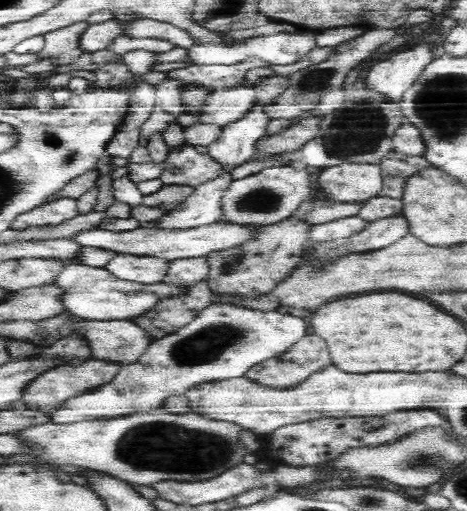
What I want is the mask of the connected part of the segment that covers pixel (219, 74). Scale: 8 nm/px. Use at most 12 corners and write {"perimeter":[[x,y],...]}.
{"perimeter":[[249,56],[231,65],[190,65],[163,80],[222,91],[245,84],[251,68],[269,65]]}

